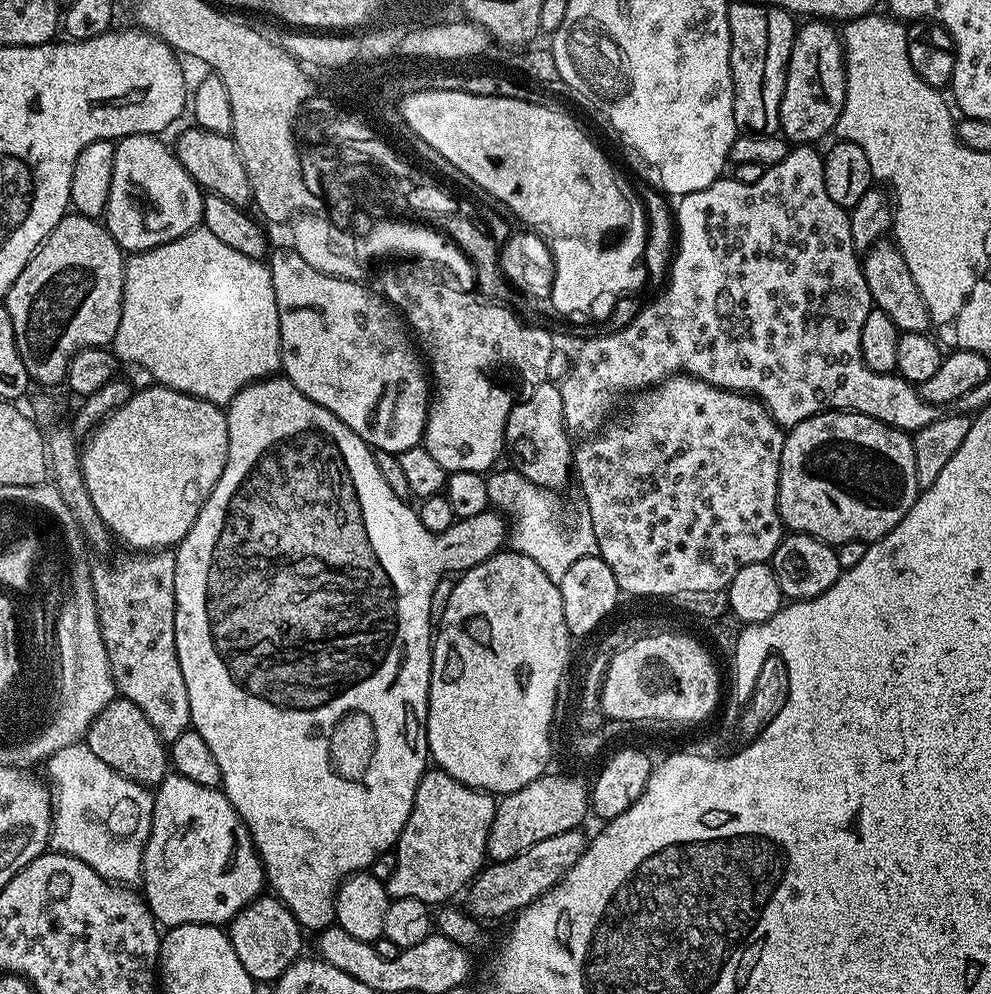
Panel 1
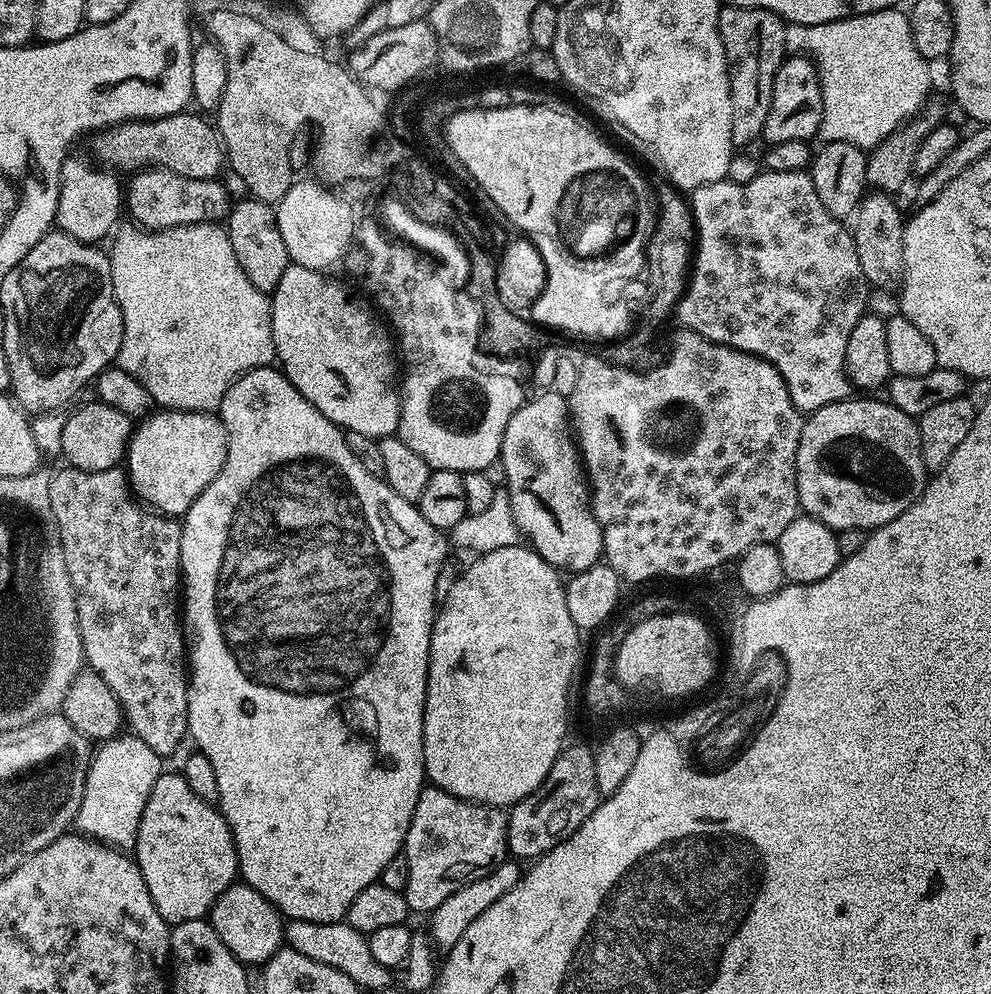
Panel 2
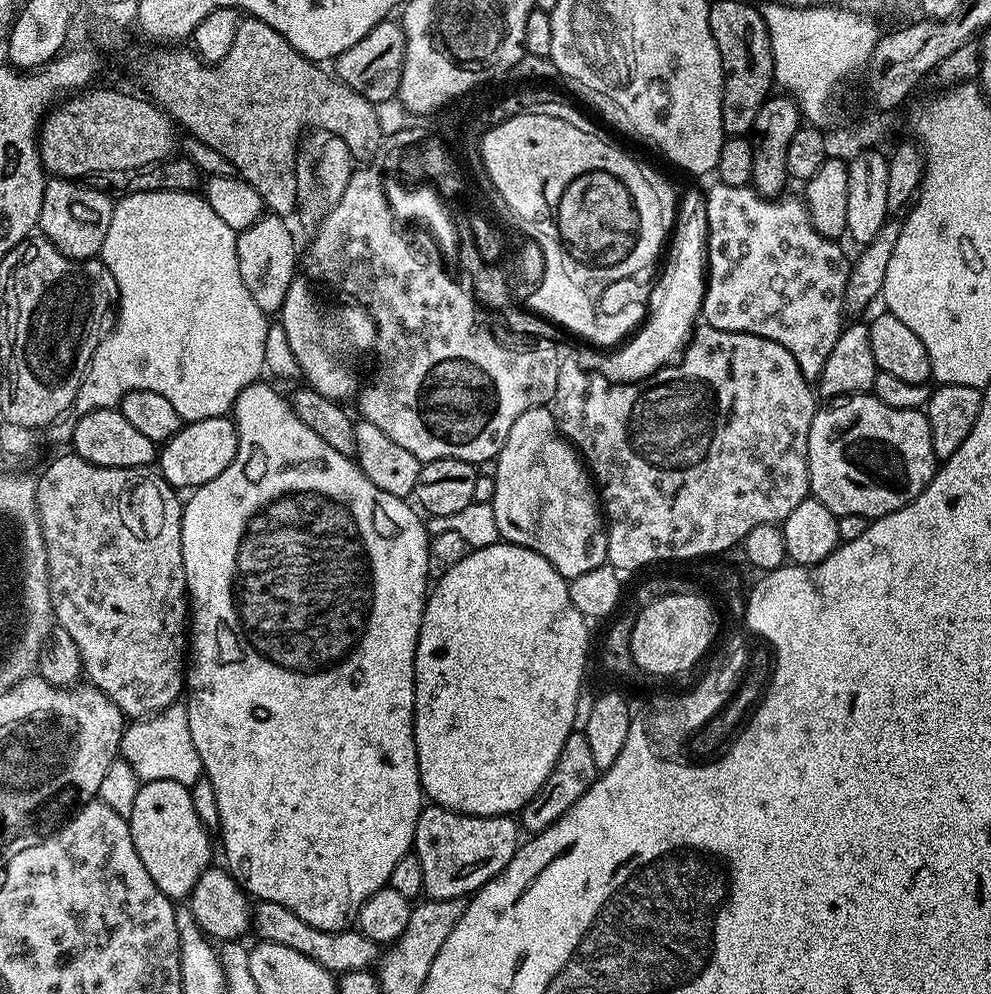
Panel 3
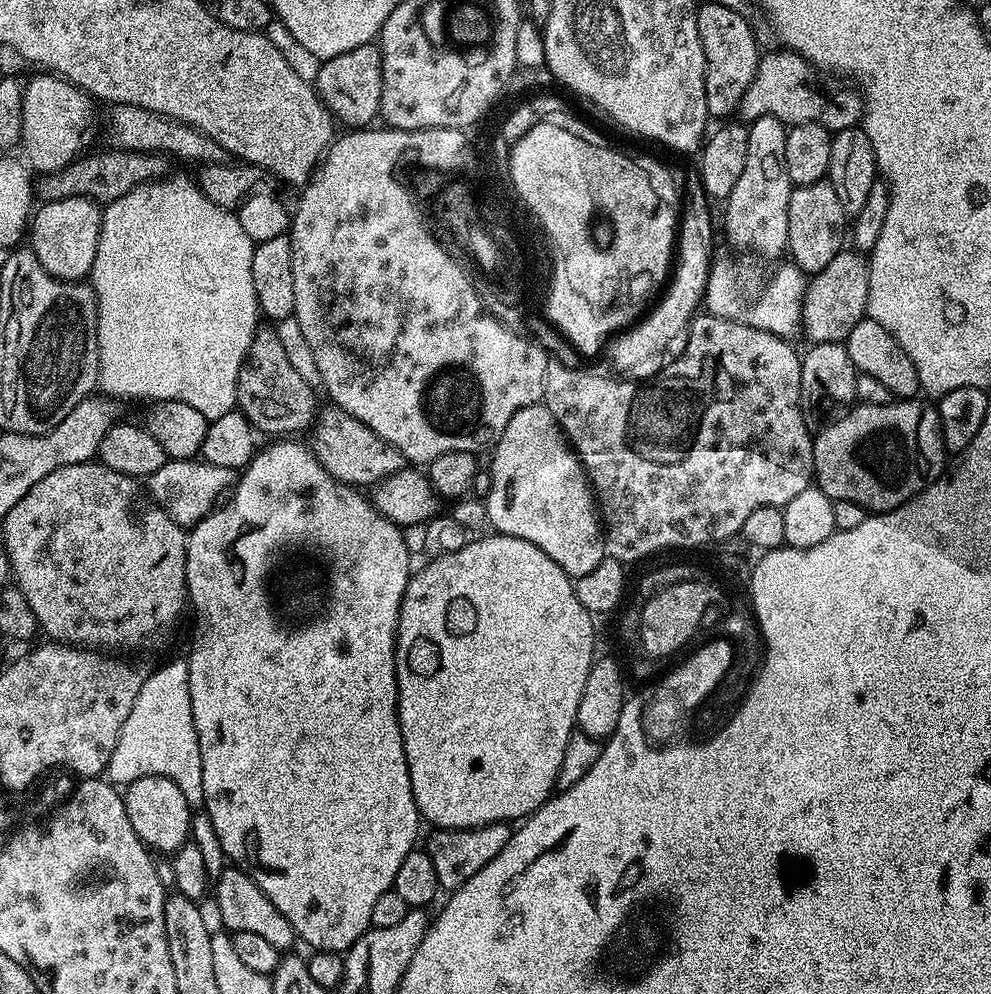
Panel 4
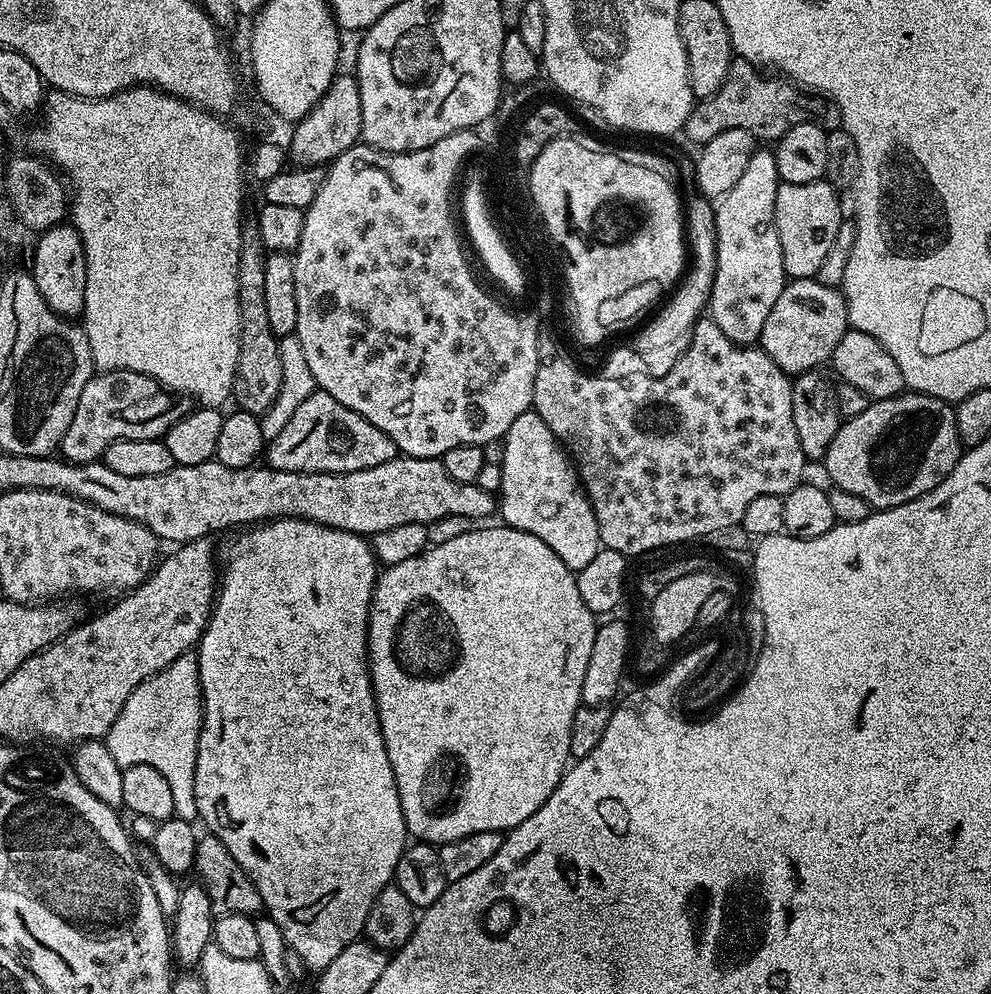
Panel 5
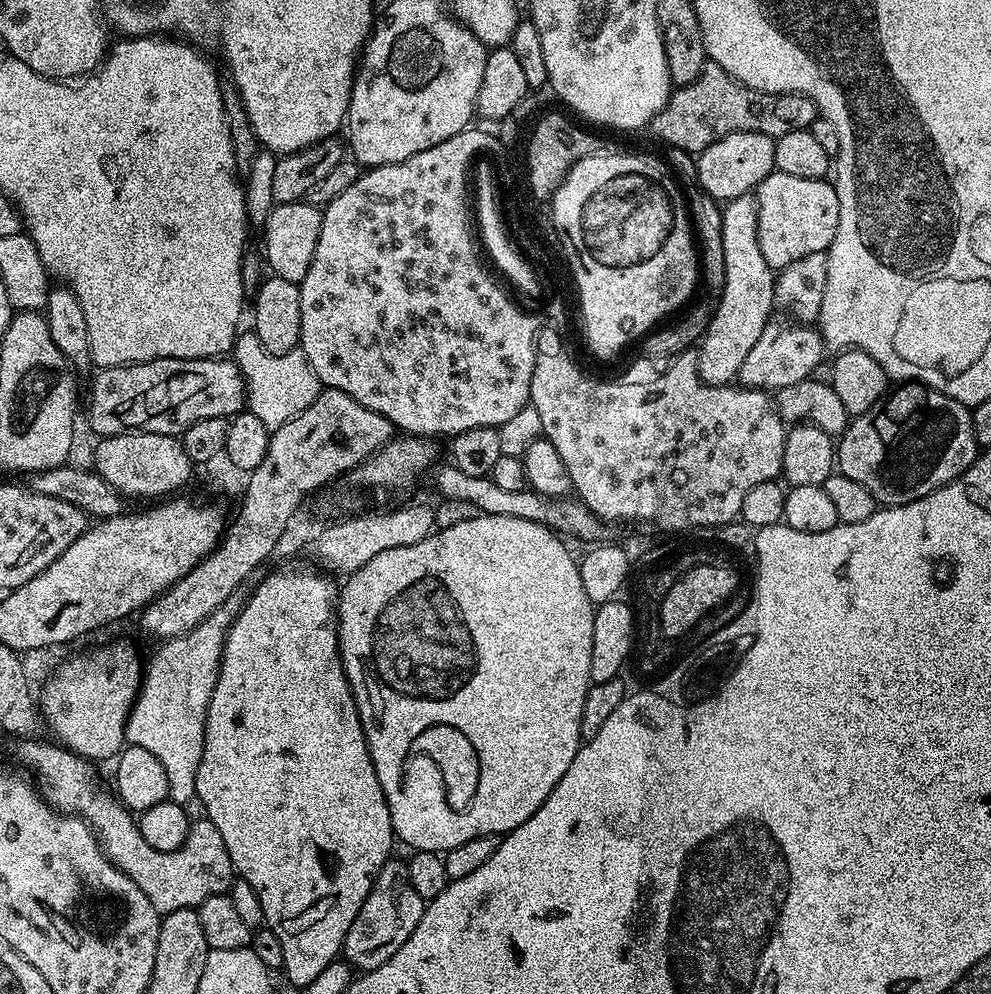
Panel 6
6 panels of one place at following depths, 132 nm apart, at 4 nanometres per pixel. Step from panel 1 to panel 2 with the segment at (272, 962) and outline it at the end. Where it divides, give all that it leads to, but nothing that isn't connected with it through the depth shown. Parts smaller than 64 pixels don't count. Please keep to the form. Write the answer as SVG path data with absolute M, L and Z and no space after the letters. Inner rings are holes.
M237 882L227 888L214 902L210 923L218 938L245 966L262 966L284 944L284 925L280 913L258 890L249 884Z

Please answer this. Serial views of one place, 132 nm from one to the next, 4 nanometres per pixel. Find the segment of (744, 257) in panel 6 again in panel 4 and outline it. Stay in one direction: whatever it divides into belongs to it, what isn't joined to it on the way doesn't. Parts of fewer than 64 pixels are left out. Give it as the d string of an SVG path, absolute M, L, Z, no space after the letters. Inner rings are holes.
M763 116L747 125L746 166L730 190L724 208L724 232L736 248L749 248L760 256L785 255L788 246L788 207L793 182L786 174L786 138L789 125L773 116Z

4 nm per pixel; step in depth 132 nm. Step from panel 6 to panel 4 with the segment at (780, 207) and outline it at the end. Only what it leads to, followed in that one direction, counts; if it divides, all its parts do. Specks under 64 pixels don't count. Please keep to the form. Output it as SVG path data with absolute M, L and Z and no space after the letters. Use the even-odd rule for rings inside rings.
M825 178L813 184L793 187L788 207L790 230L787 251L790 253L791 261L796 263L805 274L815 274L830 266L830 258L837 256L846 244L844 219L846 213L838 198L838 190L834 190L831 180Z

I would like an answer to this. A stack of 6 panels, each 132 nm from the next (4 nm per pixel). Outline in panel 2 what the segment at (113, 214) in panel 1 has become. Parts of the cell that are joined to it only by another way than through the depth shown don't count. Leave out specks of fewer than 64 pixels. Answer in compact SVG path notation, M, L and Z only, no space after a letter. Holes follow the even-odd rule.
M145 168L137 171L126 184L126 212L139 227L161 232L174 226L220 222L228 215L230 199L219 179L182 178L165 168Z

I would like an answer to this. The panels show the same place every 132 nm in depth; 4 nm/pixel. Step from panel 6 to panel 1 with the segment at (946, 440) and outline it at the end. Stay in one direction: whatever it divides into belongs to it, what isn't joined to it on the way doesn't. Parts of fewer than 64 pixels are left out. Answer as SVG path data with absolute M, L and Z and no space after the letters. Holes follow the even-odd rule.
M833 410L820 412L787 429L780 455L778 510L789 533L801 532L833 546L851 540L881 540L902 522L921 491L914 470L912 436L900 428L861 412Z

